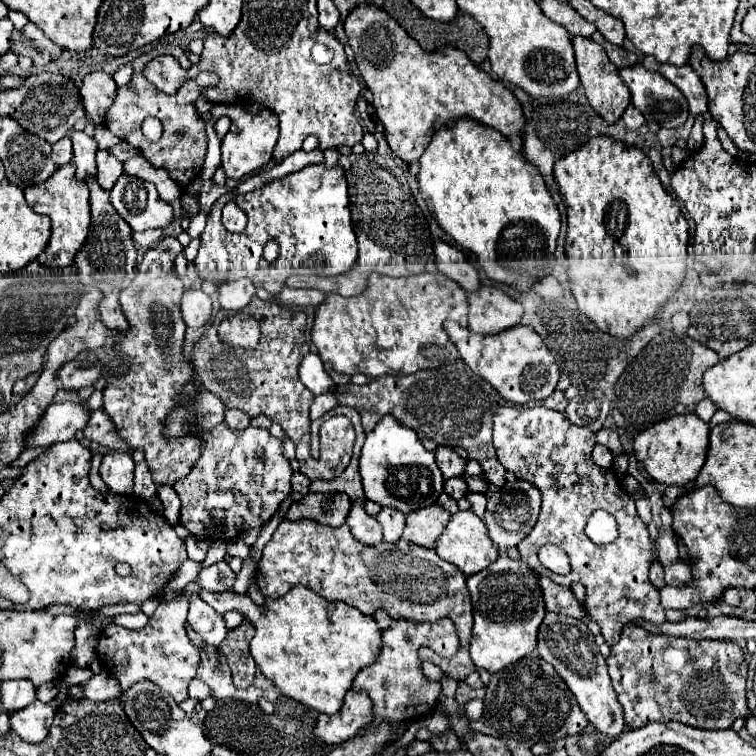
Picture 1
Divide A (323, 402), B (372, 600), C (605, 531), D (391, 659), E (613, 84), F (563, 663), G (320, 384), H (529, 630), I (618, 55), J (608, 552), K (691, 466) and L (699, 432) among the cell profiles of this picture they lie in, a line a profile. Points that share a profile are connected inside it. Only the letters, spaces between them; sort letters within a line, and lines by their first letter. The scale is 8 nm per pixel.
A
B
C
D
E
F
G
H
I
J
K L

